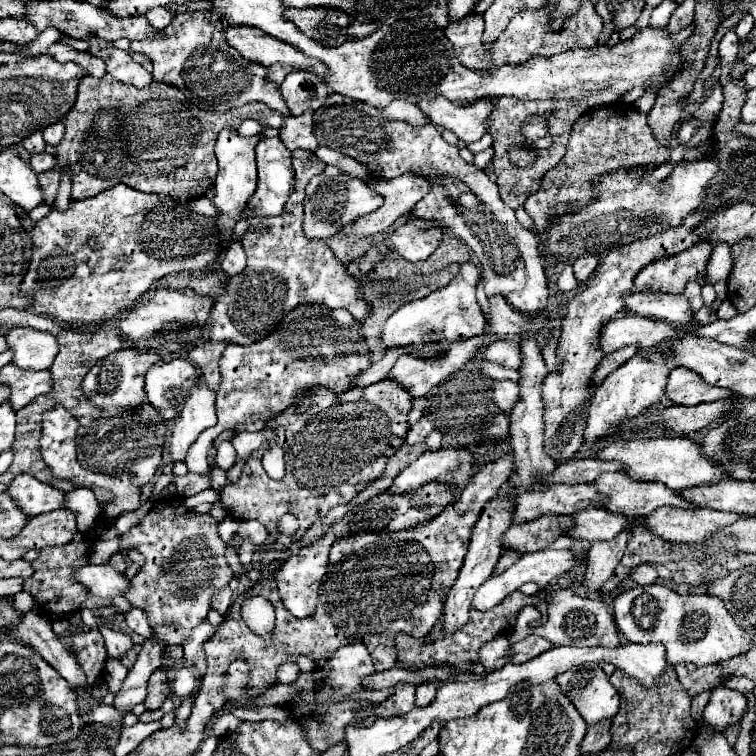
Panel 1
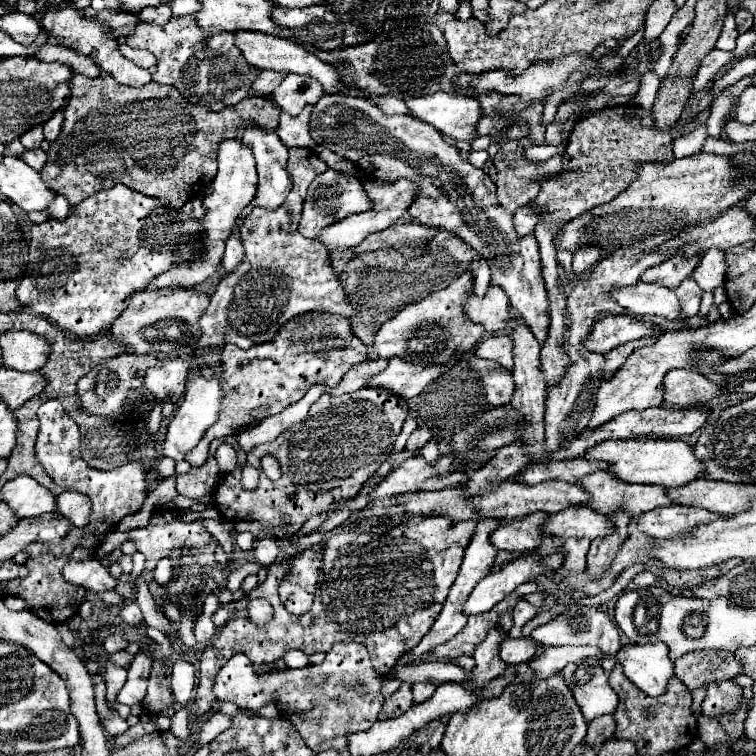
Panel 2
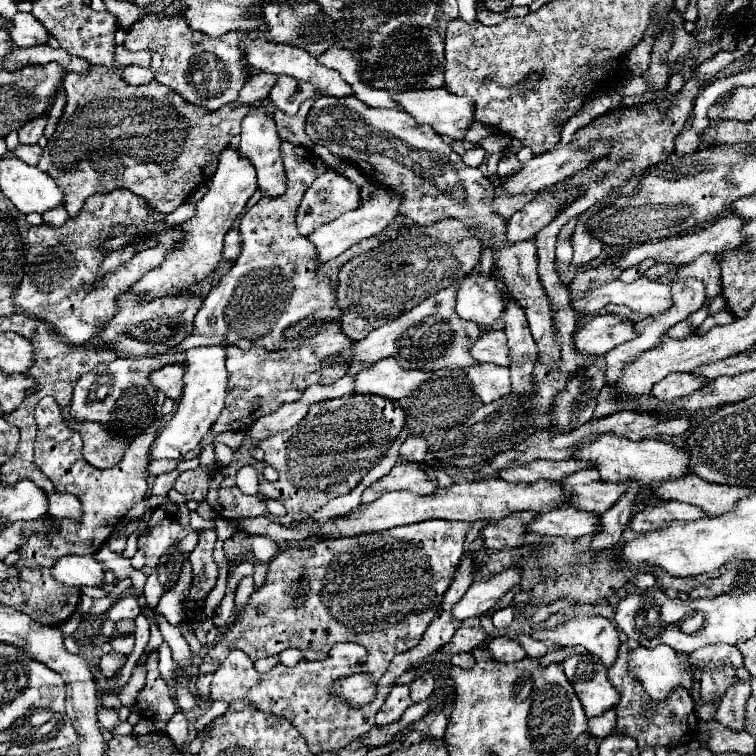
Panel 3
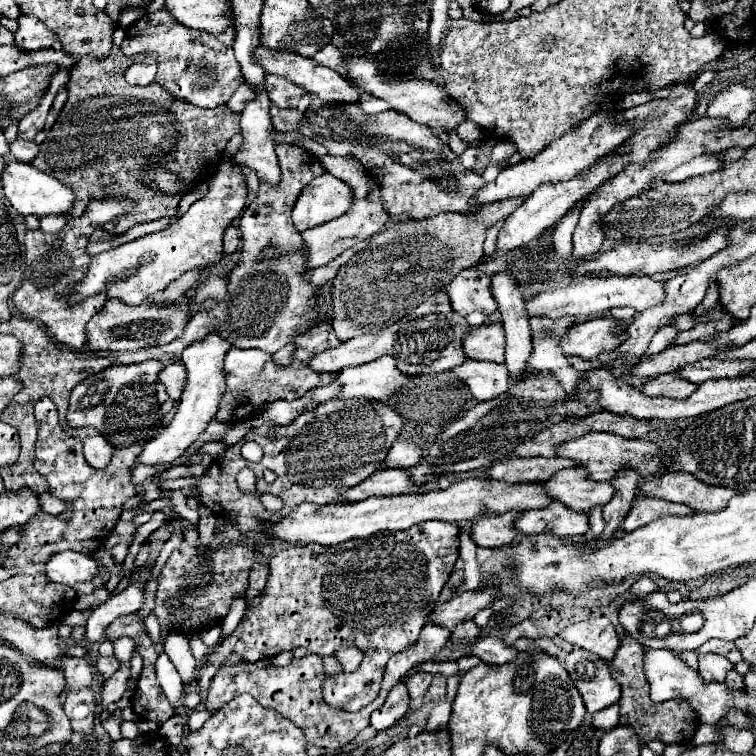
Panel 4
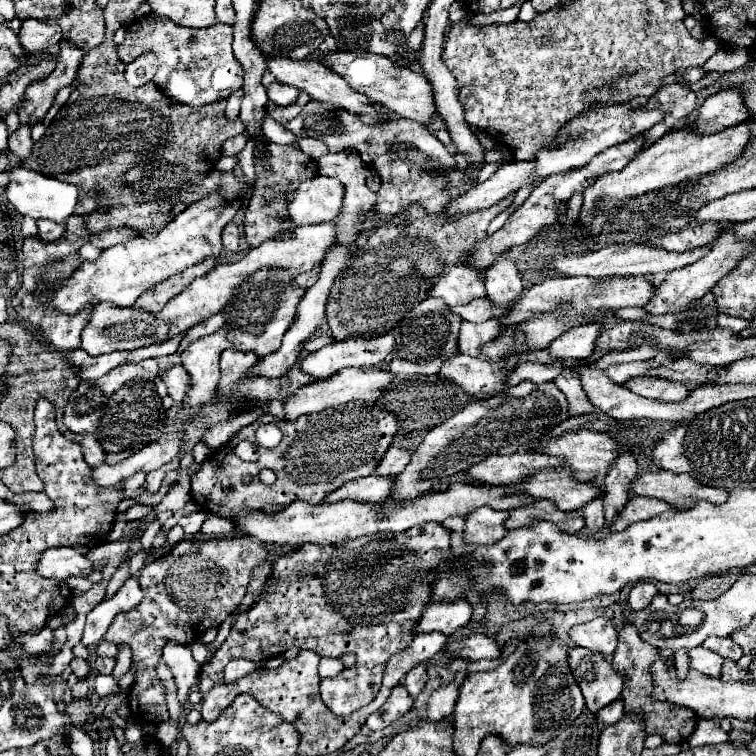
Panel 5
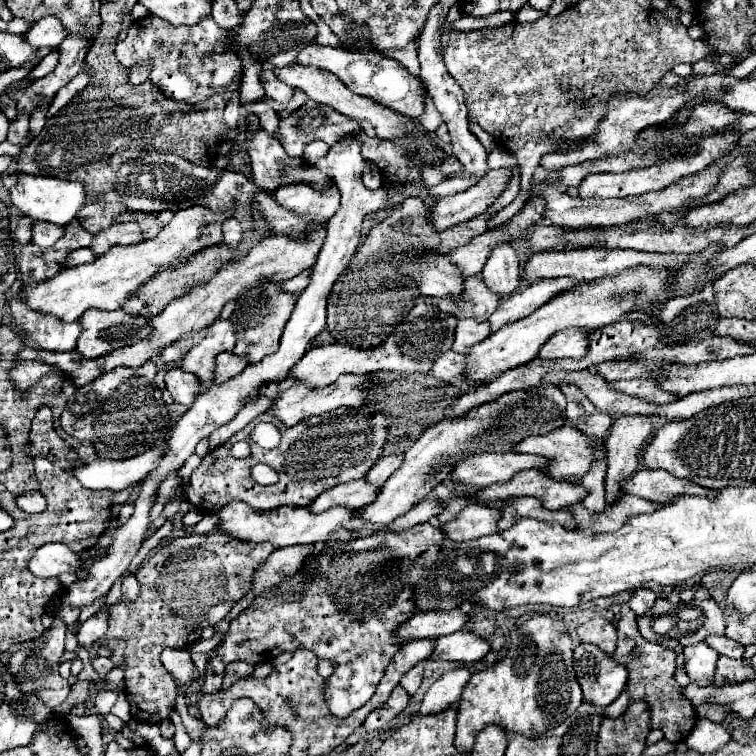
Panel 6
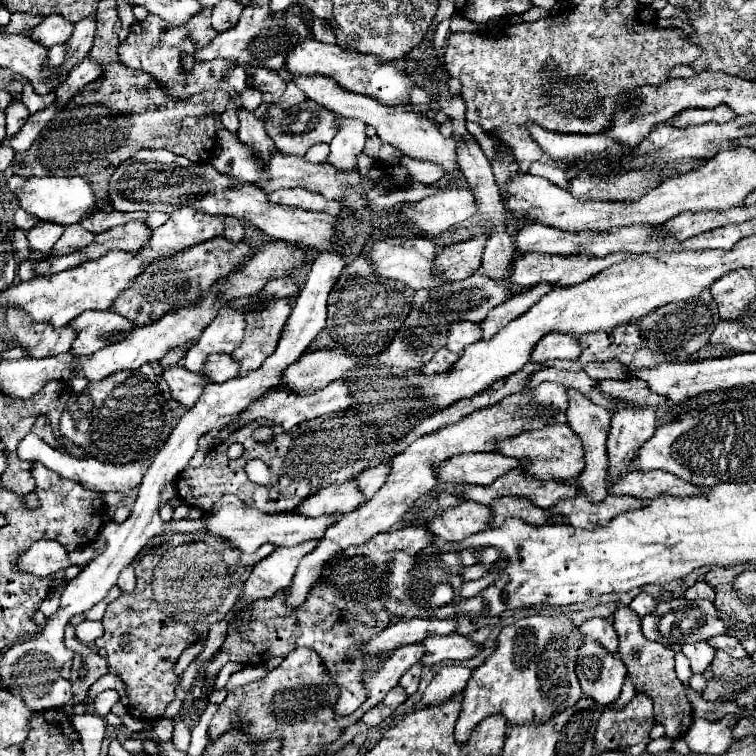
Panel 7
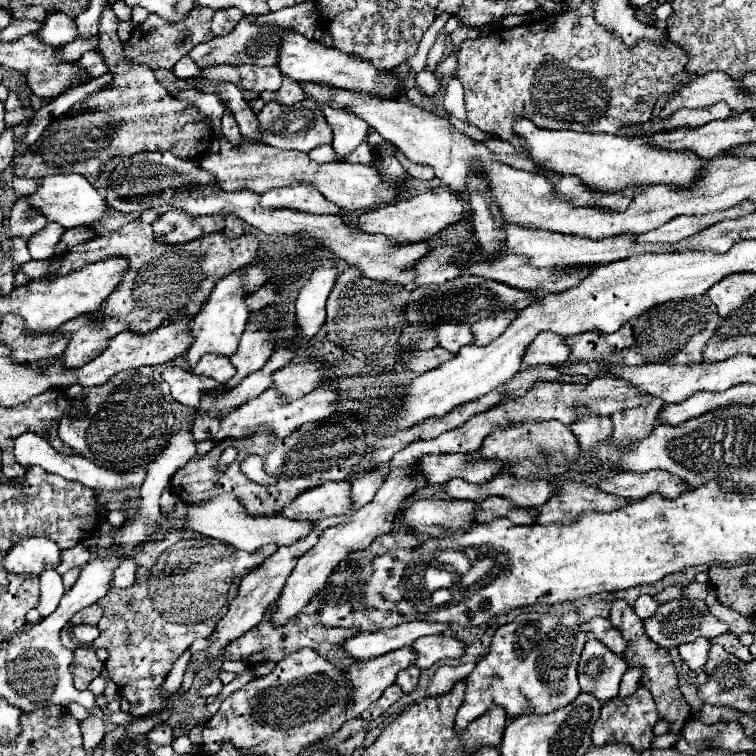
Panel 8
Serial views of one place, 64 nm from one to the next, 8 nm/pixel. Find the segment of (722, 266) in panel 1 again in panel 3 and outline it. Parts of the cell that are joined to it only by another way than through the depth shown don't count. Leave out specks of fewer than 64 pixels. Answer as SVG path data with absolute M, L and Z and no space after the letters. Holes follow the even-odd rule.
M706 254L706 256L698 256L698 260L694 260L692 264L683 266L674 274L666 274L657 282L669 284L676 282L681 278L698 278L704 280L706 286L706 298L714 300L716 294L720 292L720 260L714 254Z

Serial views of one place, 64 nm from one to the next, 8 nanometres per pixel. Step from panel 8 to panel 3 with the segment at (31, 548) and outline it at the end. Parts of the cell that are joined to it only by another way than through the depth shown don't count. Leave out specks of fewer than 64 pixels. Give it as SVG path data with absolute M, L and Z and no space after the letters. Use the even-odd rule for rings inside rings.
M64 556L54 564L54 578L66 586L96 586L102 588L104 568L92 556Z

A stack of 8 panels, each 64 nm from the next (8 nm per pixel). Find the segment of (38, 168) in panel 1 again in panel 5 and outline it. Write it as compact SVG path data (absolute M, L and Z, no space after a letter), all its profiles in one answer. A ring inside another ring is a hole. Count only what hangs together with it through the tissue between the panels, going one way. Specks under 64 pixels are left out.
M18 128L12 136L10 136L10 144L8 144L8 150L12 154L16 154L20 160L26 160L30 154L32 154L32 146L34 146L34 140L30 136L30 128Z

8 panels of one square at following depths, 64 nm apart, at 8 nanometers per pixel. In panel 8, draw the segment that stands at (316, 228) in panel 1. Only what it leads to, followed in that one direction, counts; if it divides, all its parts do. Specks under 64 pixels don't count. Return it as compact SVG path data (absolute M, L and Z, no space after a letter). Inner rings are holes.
M298 184L288 188L274 188L262 194L262 204L266 208L290 208L312 214L340 214L340 208L326 200L314 186Z

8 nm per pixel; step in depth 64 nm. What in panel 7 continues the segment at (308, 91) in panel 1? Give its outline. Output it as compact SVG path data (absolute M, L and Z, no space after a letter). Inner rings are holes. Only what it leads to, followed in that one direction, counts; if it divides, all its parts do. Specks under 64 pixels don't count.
M248 68L248 74L254 76L254 84L260 92L270 92L274 98L282 98L286 90L286 82L278 72L268 68Z

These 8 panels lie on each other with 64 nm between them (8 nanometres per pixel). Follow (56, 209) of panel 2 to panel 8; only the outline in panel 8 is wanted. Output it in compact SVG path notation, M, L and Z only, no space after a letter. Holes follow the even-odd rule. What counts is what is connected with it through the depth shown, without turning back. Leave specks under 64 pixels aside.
M48 222L42 230L32 234L28 238L28 250L30 250L32 258L46 260L46 258L54 256L54 248L60 242L62 234L64 234L64 228L60 224L54 224L54 222Z

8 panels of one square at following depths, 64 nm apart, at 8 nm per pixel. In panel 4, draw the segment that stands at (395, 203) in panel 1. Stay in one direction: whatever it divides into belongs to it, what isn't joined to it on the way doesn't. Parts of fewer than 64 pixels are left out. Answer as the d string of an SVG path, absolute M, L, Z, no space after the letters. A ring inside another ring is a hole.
M370 186L370 196L366 196L364 200L358 200L344 216L330 220L326 224L320 224L316 228L310 228L306 232L302 232L302 238L306 242L306 256L308 256L308 266L316 268L316 266L324 266L330 260L334 260L338 254L342 254L346 248L352 248L356 242L366 240L378 232L382 232L382 228L386 226L386 222L390 222L390 214L384 210L382 204L382 194L380 194L380 186Z

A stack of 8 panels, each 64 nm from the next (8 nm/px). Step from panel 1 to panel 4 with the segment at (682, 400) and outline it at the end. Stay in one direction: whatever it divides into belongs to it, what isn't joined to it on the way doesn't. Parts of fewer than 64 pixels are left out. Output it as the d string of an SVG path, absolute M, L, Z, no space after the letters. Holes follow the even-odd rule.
M666 374L666 376L660 376L660 378L648 380L642 388L642 392L648 394L648 396L666 396L666 398L676 398L676 400L688 398L696 390L698 390L698 384L684 380L676 374Z

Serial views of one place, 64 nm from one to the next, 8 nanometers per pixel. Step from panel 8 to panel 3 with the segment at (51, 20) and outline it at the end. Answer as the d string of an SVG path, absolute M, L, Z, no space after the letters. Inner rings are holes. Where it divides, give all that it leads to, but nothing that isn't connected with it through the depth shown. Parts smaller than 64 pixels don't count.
M18 12L10 20L10 30L8 32L10 32L14 44L20 46L20 48L46 44L48 38L50 38L46 28L38 20L32 14L24 14L24 12Z

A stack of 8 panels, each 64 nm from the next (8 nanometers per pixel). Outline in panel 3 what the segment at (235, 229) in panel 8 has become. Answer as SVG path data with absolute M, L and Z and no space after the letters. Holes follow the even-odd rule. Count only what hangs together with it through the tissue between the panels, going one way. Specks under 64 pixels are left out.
M230 230L226 234L226 240L224 240L224 260L228 262L234 262L238 256L240 256L240 232L236 230Z

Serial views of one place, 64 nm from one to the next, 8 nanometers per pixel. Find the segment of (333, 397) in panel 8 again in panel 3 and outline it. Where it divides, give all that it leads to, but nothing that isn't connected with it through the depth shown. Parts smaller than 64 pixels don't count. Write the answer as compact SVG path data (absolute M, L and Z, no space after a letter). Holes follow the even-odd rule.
M384 358L374 364L374 368L364 370L356 376L358 394L378 394L382 398L400 400L412 396L420 384L432 378L432 372L408 370L398 364L394 358Z

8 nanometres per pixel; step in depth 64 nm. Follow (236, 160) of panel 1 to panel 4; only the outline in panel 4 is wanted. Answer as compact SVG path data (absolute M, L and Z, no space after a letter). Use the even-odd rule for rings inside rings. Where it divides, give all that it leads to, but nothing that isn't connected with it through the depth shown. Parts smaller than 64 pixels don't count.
M222 158L216 174L208 182L208 192L202 200L194 202L182 218L178 218L172 226L168 226L162 232L154 232L142 238L136 238L128 244L122 244L114 250L102 252L92 258L92 266L86 272L86 278L78 282L70 302L80 302L86 296L94 296L98 292L106 292L108 298L120 298L126 300L126 304L138 306L146 298L150 298L154 292L164 290L170 282L178 280L184 272L190 270L202 270L210 268L220 262L222 258L222 236L224 230L230 226L230 222L240 216L240 212L246 206L246 196L248 196L248 186L246 186L246 176L242 174L242 168L236 166L230 158ZM134 268L136 274L132 274L126 280L116 280L110 282L118 272Z

